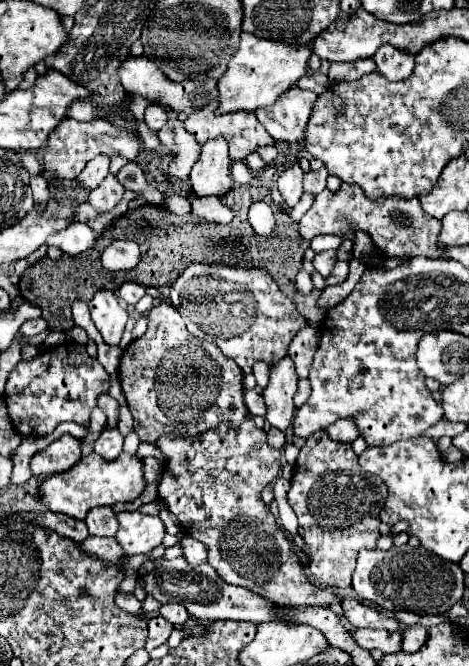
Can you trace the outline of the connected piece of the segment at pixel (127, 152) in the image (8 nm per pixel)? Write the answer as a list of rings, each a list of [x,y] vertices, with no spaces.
[[[64,119],[50,135],[46,145],[42,147],[42,163],[44,163],[44,179],[52,181],[64,181],[64,179],[74,179],[88,161],[92,161],[96,155],[120,155],[128,161],[134,161],[140,149],[140,139],[126,129],[114,127],[106,119],[92,119],[92,121],[76,121],[76,119]]]

